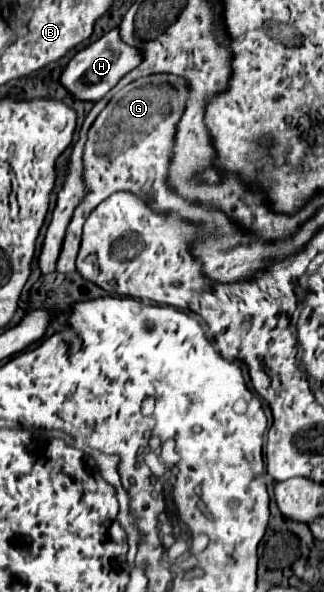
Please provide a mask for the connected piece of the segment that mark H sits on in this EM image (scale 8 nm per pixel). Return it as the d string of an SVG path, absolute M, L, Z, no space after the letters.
M111 30L107 32L103 38L95 40L93 44L89 44L87 48L83 48L81 52L77 52L71 62L67 64L67 68L61 74L61 84L79 100L85 102L97 102L101 100L127 72L131 72L133 68L139 66L139 62L143 62L143 52L131 44L125 44L119 30Z

